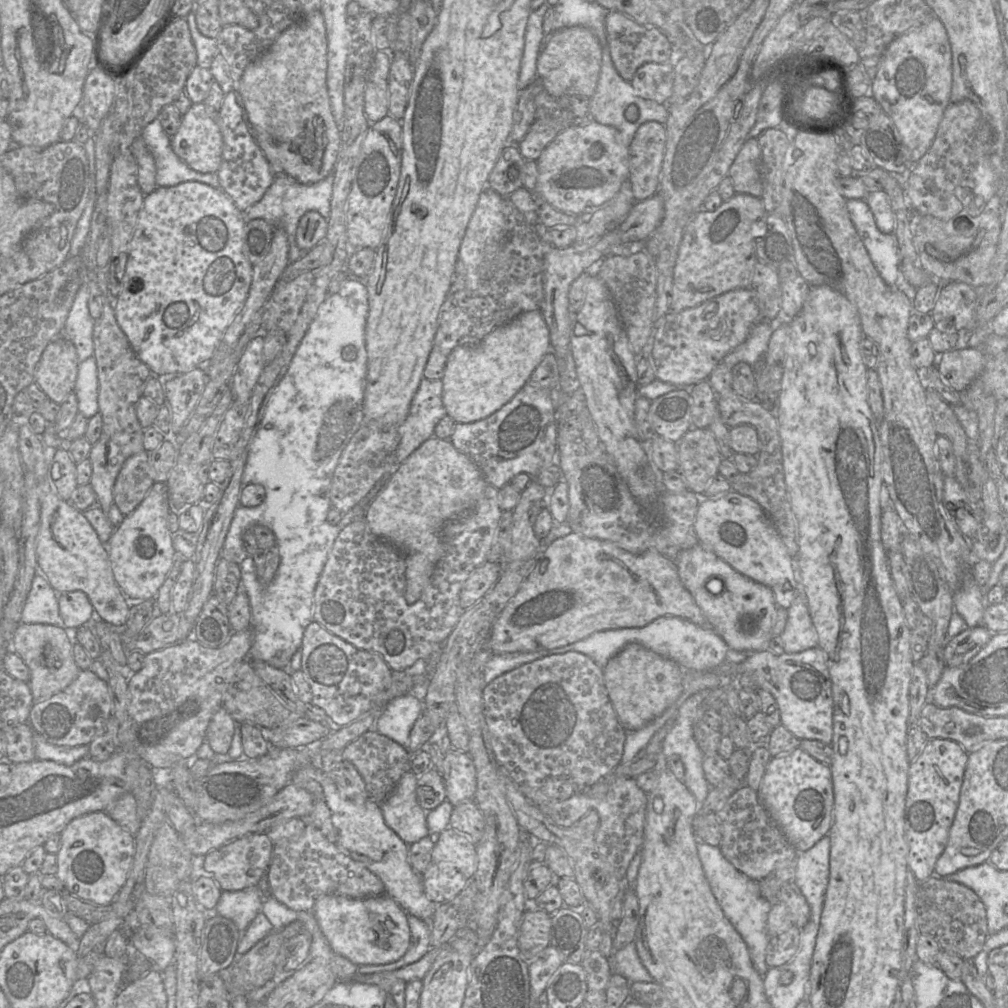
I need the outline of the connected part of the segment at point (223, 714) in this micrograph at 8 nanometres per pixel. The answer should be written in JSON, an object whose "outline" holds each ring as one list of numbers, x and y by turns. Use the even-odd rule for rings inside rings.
{"outline":[[222,705,211,718,206,741,217,754,228,754,237,722]]}

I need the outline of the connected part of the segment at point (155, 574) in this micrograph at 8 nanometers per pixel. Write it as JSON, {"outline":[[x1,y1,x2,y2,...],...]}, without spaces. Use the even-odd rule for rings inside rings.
{"outline":[[154,483,144,500,114,529,107,543,109,561,116,583,130,601,154,600,176,558,172,533,168,528,170,513,166,483]]}

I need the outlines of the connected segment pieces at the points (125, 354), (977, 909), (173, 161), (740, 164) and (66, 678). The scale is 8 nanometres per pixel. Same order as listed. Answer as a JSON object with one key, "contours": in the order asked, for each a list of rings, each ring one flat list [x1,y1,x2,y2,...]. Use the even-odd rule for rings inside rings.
{"contours":[[[111,295,105,296,101,316,94,322,94,357,99,381,98,405,103,426,100,438,92,445,88,457,92,464,90,485,107,516,111,505,114,504,114,484,124,462,130,456,144,450,144,429,137,418,136,408,146,380,153,375,148,366,138,358,119,327,114,314,115,299]],[[934,871,931,877,918,882,916,911,919,932,932,936,942,950,973,960,983,949,989,935,986,908,969,887,941,877]],[[158,118,144,127,140,136,154,157,157,187,170,187,187,181,196,181,220,188,217,173,199,173,174,153,170,143,171,137,165,133]],[[748,138,729,169,735,193,762,195,761,148,757,138]],[[19,623,13,633,13,650,30,669,28,681,34,704,49,699,69,686,82,671,76,664,73,645,64,628,49,624]]]}

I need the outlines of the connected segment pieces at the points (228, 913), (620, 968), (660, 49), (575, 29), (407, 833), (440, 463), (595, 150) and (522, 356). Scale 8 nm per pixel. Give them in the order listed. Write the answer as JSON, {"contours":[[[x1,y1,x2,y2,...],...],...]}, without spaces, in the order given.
{"contours":[[[250,886,238,891,221,891,214,909,209,913,231,919,243,933,261,911,263,899,258,886]],[[634,942,616,950,610,956,612,973,619,974,632,982,652,982,654,979,642,964]],[[618,11,607,13,605,27,613,65,624,80,630,82,636,70,645,63,671,61,672,44,666,34,659,28,640,25]],[[582,25,562,28,545,37,537,59,537,77,543,89,552,96,573,95,591,98,599,79,601,60,601,45,589,28]],[[411,771,405,772,380,804,386,826,407,845,429,836,426,811,417,803,417,777]],[[433,435,398,466,385,487,365,509,364,518,370,532,391,544,404,556,405,600,408,604,419,600,443,554,441,533,444,525,469,512,483,496,487,485,482,472,468,456,458,451,450,440]],[[590,121,561,131,542,151,536,163,538,179,534,192,540,194,557,210,579,215,587,209,596,209,610,202,622,183,629,178,629,146,625,146,616,128]],[[534,310,497,327,476,345,455,347,447,358,441,379,447,415,455,423,471,423,498,411,529,382,532,372,549,351,549,334,540,310]]]}

